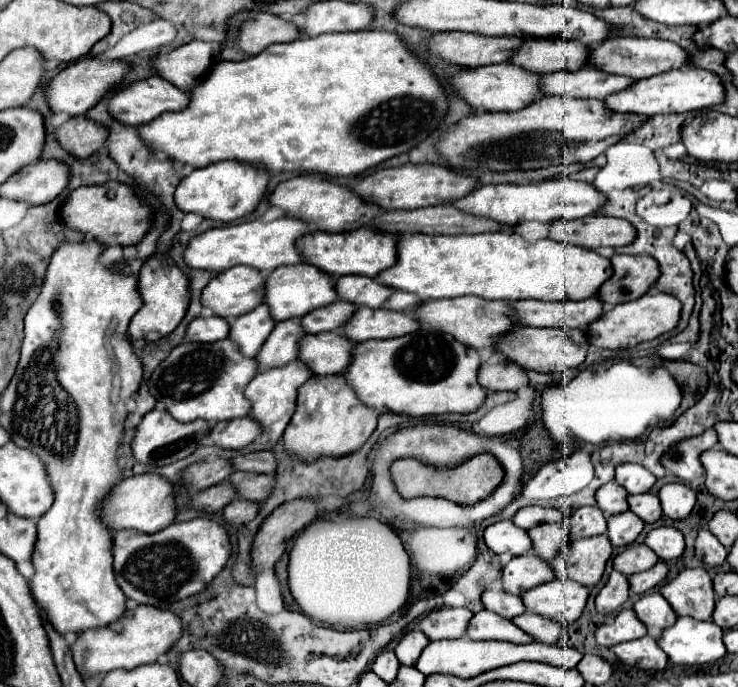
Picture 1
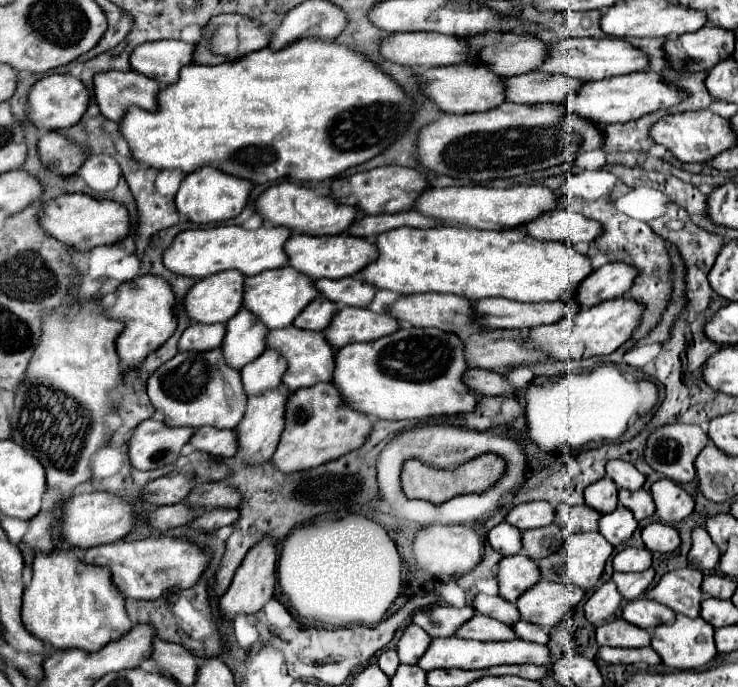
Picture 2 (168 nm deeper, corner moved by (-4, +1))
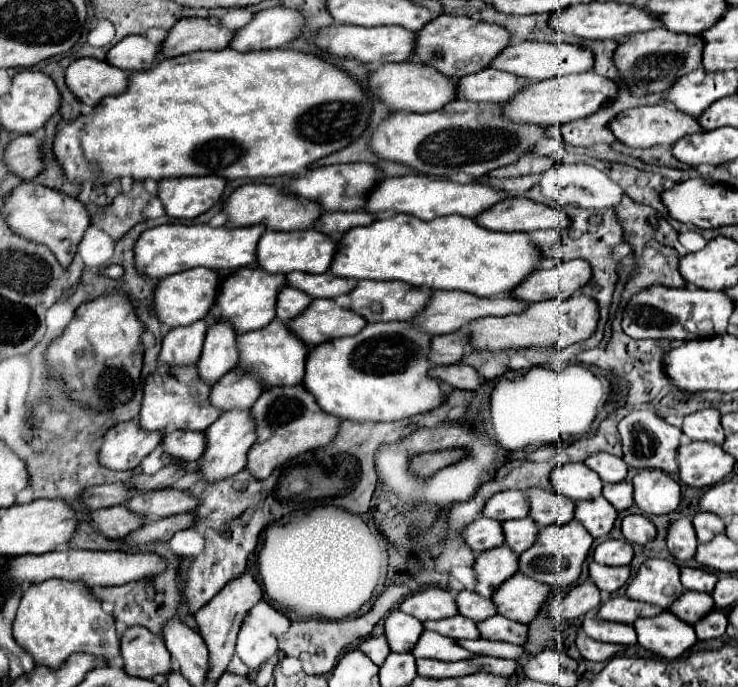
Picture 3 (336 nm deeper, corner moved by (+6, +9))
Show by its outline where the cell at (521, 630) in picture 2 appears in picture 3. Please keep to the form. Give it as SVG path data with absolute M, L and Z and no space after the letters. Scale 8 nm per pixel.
M500 614L482 620L478 624L480 634L488 640L504 640L504 642L512 642L512 644L524 644L528 638L528 626L512 622Z

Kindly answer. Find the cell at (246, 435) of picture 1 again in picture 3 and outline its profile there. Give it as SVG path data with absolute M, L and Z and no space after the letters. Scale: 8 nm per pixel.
M174 430L164 434L162 450L182 462L200 460L204 456L206 438L204 432L192 432L192 430Z

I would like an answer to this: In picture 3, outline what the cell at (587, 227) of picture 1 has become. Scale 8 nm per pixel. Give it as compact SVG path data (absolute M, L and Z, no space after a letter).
M506 198L500 204L492 206L476 218L476 222L488 230L498 232L534 232L556 228L568 228L568 216L556 208L534 202L530 198Z

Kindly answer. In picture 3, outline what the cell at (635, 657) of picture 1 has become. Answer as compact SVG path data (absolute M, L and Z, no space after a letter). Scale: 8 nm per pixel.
M582 630L578 632L576 644L578 644L580 654L582 654L586 660L592 660L592 662L602 662L602 660L608 660L608 658L612 658L612 656L618 656L618 654L626 652L624 646L592 640L592 638L588 638Z

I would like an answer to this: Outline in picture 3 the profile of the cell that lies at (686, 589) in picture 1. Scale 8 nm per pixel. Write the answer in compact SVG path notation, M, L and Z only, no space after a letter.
M646 560L626 586L626 596L656 604L664 610L684 594L680 582L680 566L670 560Z

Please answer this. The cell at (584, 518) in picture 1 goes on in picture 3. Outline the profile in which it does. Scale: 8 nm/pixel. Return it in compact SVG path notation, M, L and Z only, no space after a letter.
M530 488L526 490L526 496L530 500L530 516L540 528L574 520L574 500L542 488Z

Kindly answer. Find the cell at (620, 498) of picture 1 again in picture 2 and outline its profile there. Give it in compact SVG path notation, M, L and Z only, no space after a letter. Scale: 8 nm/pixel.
M604 476L584 490L584 502L600 514L610 512L618 506L618 488L614 486L614 482L610 482L608 476Z

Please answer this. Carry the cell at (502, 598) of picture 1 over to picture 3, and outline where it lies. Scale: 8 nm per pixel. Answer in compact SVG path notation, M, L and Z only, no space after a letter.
M462 590L456 596L456 604L458 604L458 610L462 616L472 618L476 622L498 614L496 604L492 604L490 598L480 598L480 594L476 594L474 590Z

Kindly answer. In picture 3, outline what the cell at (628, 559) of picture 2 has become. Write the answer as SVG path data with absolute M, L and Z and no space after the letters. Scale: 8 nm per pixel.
M604 540L594 550L594 560L606 566L624 566L634 558L634 550L624 540Z

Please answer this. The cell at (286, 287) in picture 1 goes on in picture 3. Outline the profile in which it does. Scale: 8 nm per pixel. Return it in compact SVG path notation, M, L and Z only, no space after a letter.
M258 266L240 268L240 270L232 272L222 282L216 304L214 304L212 312L206 316L206 322L212 324L216 320L230 320L230 324L234 326L234 330L238 334L258 330L258 328L270 324L276 318L274 308L276 308L278 294L284 286L286 286L286 276L284 274L268 274L266 270L260 270Z

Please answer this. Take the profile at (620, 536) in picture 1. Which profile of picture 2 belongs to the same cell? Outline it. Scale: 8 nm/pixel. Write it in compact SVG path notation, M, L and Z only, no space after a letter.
M618 506L614 512L602 514L598 520L598 532L612 546L626 542L634 534L636 528L638 528L638 522L634 520L634 516L624 506Z

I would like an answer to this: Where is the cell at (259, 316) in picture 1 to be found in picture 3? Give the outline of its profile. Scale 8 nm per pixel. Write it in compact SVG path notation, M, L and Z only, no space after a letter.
M210 326L204 350L198 360L198 374L202 380L218 382L226 372L236 368L236 336L228 326Z

